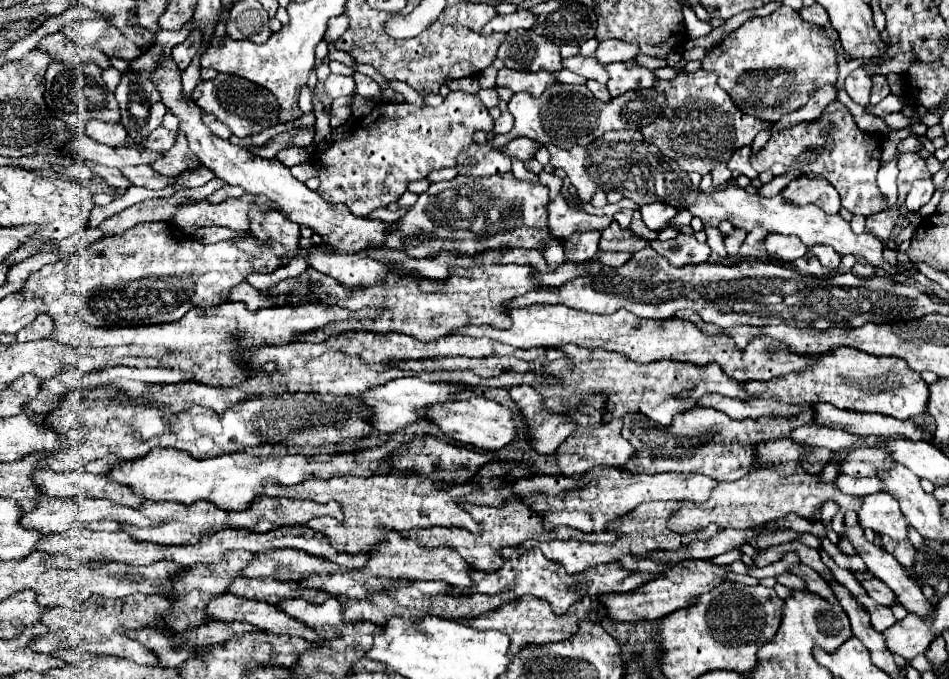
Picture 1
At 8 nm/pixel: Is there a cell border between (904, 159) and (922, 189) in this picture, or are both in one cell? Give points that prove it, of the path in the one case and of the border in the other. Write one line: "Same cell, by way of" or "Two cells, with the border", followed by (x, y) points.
Two cells, with the border (904, 205), (907, 194), (909, 193), (909, 190), (911, 189), (911, 186), (913, 185), (914, 181), (920, 179), (931, 179)

